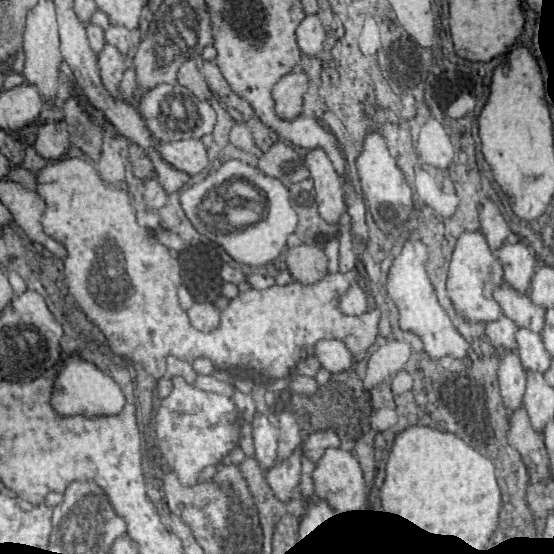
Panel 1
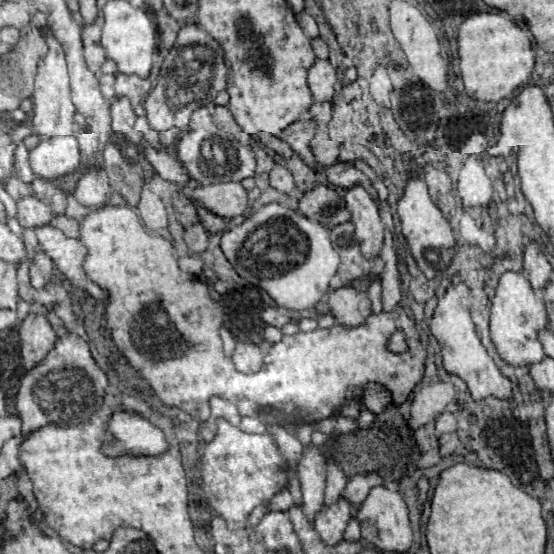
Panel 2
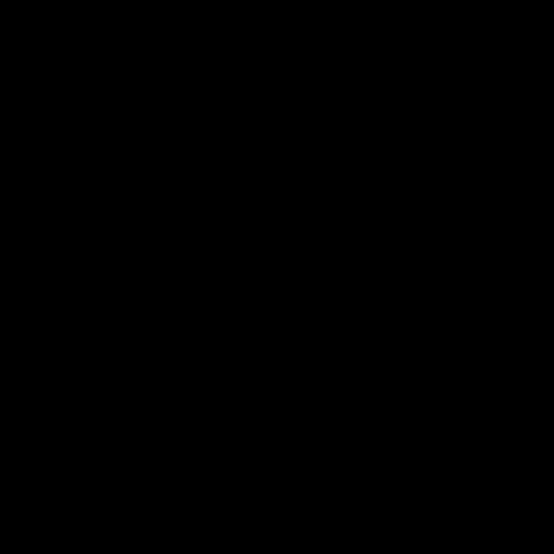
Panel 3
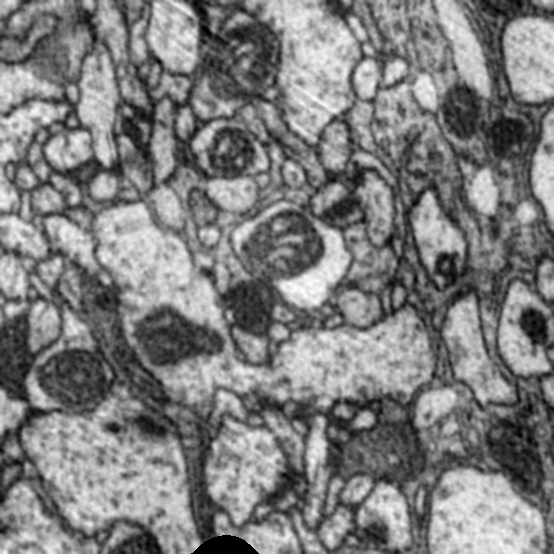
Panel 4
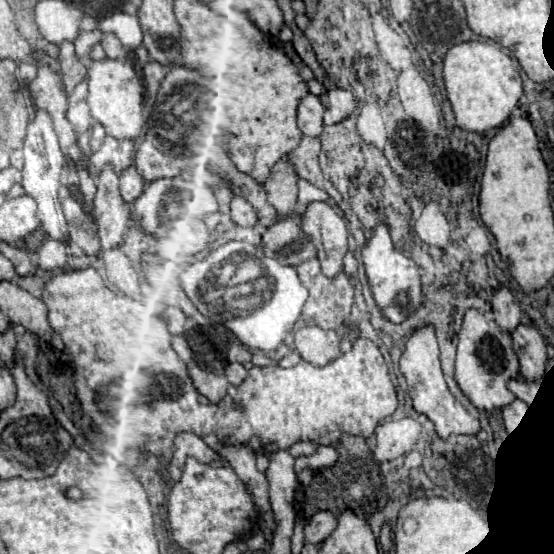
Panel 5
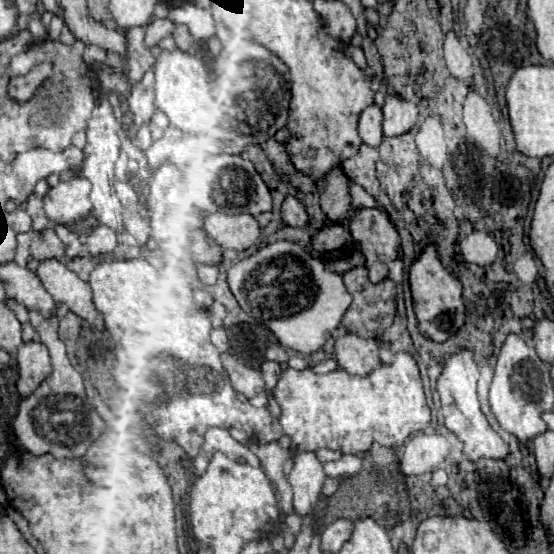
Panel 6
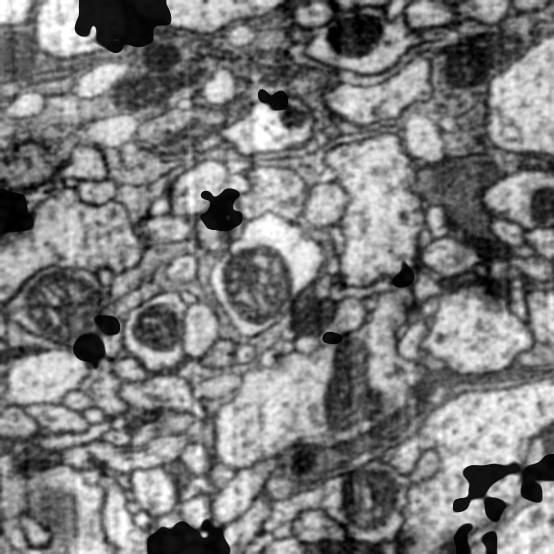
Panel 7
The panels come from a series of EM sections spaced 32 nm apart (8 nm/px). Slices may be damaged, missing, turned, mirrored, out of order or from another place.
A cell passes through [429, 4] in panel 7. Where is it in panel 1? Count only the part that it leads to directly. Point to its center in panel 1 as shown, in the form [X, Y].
[502, 334]

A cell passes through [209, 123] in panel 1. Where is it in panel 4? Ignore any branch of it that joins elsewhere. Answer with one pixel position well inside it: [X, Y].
[225, 147]

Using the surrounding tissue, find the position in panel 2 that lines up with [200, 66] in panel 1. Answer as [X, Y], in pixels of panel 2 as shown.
[212, 111]

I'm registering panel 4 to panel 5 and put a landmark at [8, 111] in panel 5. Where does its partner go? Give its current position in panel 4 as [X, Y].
[67, 44]

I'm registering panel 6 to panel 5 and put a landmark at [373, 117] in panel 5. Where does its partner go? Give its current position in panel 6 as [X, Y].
[434, 132]

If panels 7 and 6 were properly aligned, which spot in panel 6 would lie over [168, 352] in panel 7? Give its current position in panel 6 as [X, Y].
[207, 198]

